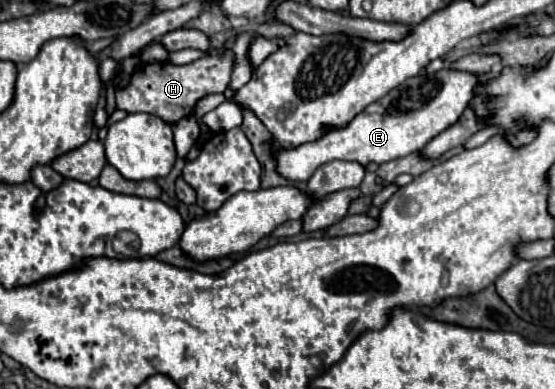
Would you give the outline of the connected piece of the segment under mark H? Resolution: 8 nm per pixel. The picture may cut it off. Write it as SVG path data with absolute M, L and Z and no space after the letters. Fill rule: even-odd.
M223 50L217 56L207 56L201 60L195 60L185 66L175 66L171 62L157 62L157 64L141 64L131 74L131 82L115 92L117 108L125 112L147 112L153 114L167 124L175 124L185 116L193 114L195 104L207 96L207 94L221 94L227 84L231 82L231 72L235 66L235 54L233 50Z

